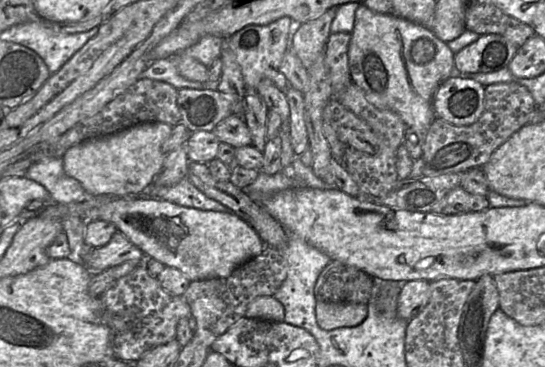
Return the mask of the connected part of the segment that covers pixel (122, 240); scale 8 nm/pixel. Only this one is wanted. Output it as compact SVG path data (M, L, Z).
M118 230L106 245L91 251L86 267L92 272L102 272L131 260L142 264L145 259L145 254Z

